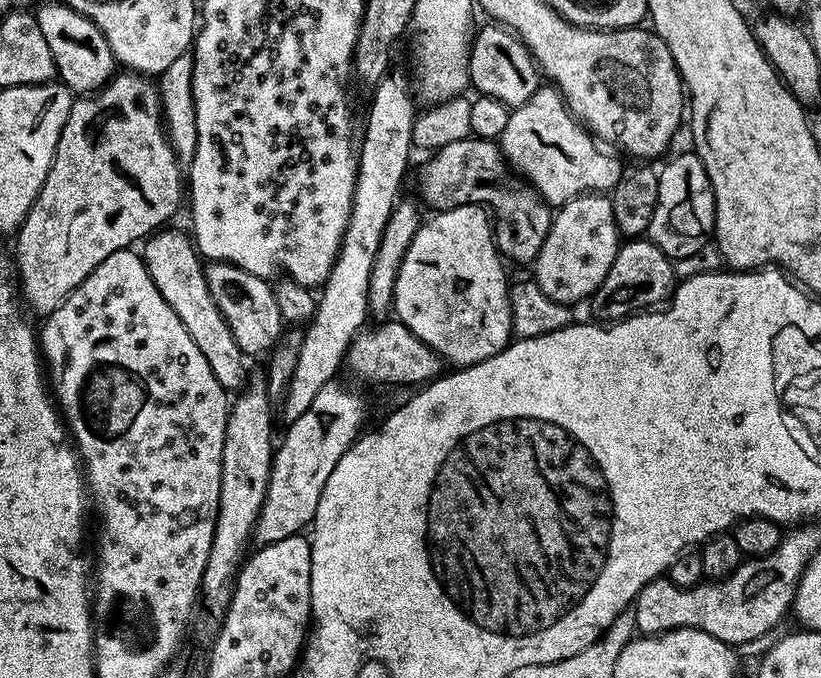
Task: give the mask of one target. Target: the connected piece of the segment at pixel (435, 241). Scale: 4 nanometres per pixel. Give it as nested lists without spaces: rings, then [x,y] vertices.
[[[463,204],[457,208],[445,208],[437,211],[433,220],[425,219],[421,223],[420,228],[414,234],[414,238],[410,242],[410,246],[406,250],[406,258],[402,262],[402,266],[398,270],[398,278],[394,286],[394,312],[400,323],[406,325],[411,332],[418,338],[422,338],[422,342],[426,342],[441,358],[448,360],[452,366],[467,366],[477,364],[486,358],[490,358],[494,354],[498,354],[504,348],[507,348],[513,339],[512,318],[511,318],[511,302],[509,300],[510,280],[504,277],[504,264],[501,253],[496,247],[494,239],[494,228],[490,223],[490,216],[487,211],[479,204]]]

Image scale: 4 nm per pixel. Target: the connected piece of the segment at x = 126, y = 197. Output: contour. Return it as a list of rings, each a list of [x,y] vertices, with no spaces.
[[[131,70],[113,75],[112,79],[95,94],[84,94],[79,98],[73,99],[72,109],[66,118],[66,126],[62,126],[62,134],[58,138],[58,146],[54,154],[54,162],[46,174],[46,182],[42,186],[40,196],[34,202],[34,206],[28,211],[28,216],[21,222],[18,231],[15,233],[16,256],[14,252],[14,268],[18,273],[18,288],[28,299],[28,304],[34,311],[40,315],[40,318],[46,318],[77,288],[79,284],[86,279],[90,273],[95,270],[110,254],[122,252],[133,247],[132,244],[143,241],[152,235],[160,227],[167,225],[168,220],[176,212],[176,207],[180,204],[180,188],[182,192],[182,164],[177,159],[172,145],[169,143],[169,137],[165,127],[165,121],[162,119],[160,89],[149,77],[143,74],[137,74]]]

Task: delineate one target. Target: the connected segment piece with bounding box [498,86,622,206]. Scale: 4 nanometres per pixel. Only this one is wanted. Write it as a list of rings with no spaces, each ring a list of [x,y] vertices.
[[[552,86],[537,88],[529,100],[509,111],[506,130],[498,143],[505,161],[511,167],[513,164],[517,168],[513,169],[550,206],[565,204],[575,196],[611,193],[619,182],[621,162],[599,148],[592,133],[573,116],[563,96]]]

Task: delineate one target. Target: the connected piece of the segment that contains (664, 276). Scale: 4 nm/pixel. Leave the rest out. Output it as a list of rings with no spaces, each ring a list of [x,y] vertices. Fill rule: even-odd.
[[[632,238],[621,243],[614,258],[614,266],[610,266],[610,274],[606,274],[602,286],[591,296],[590,305],[596,311],[597,321],[615,322],[641,310],[663,305],[673,291],[673,261],[668,259],[667,254],[653,240]]]

